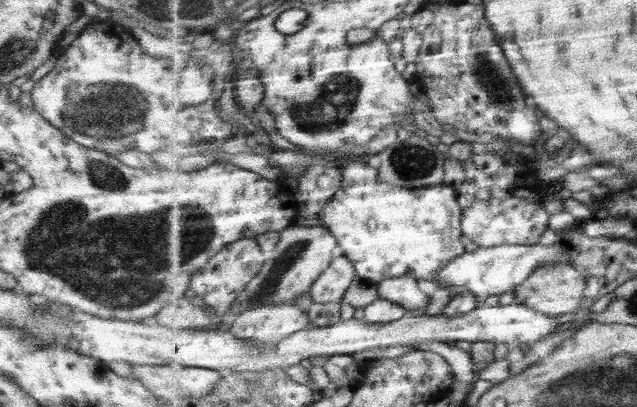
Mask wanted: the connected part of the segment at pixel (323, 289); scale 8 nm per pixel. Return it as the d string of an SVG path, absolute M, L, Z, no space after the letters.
M343 252L338 253L331 267L312 287L311 295L314 303L343 302L357 276L356 262Z

